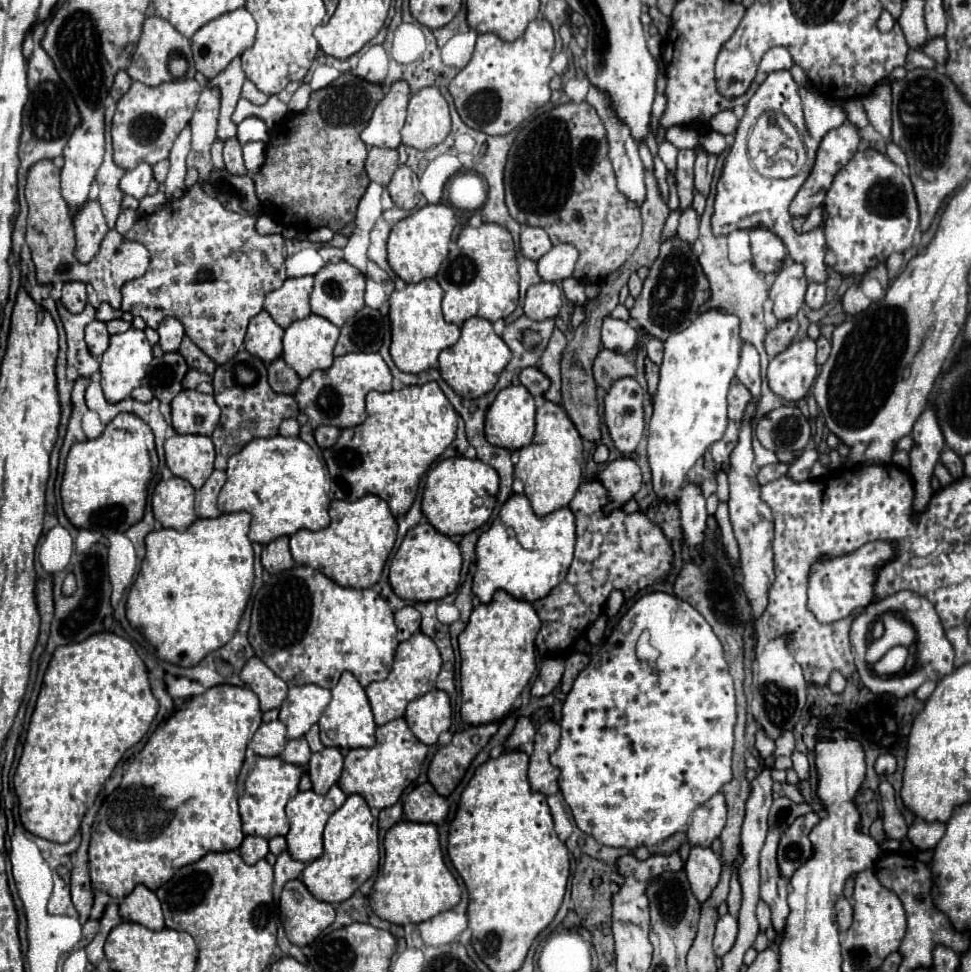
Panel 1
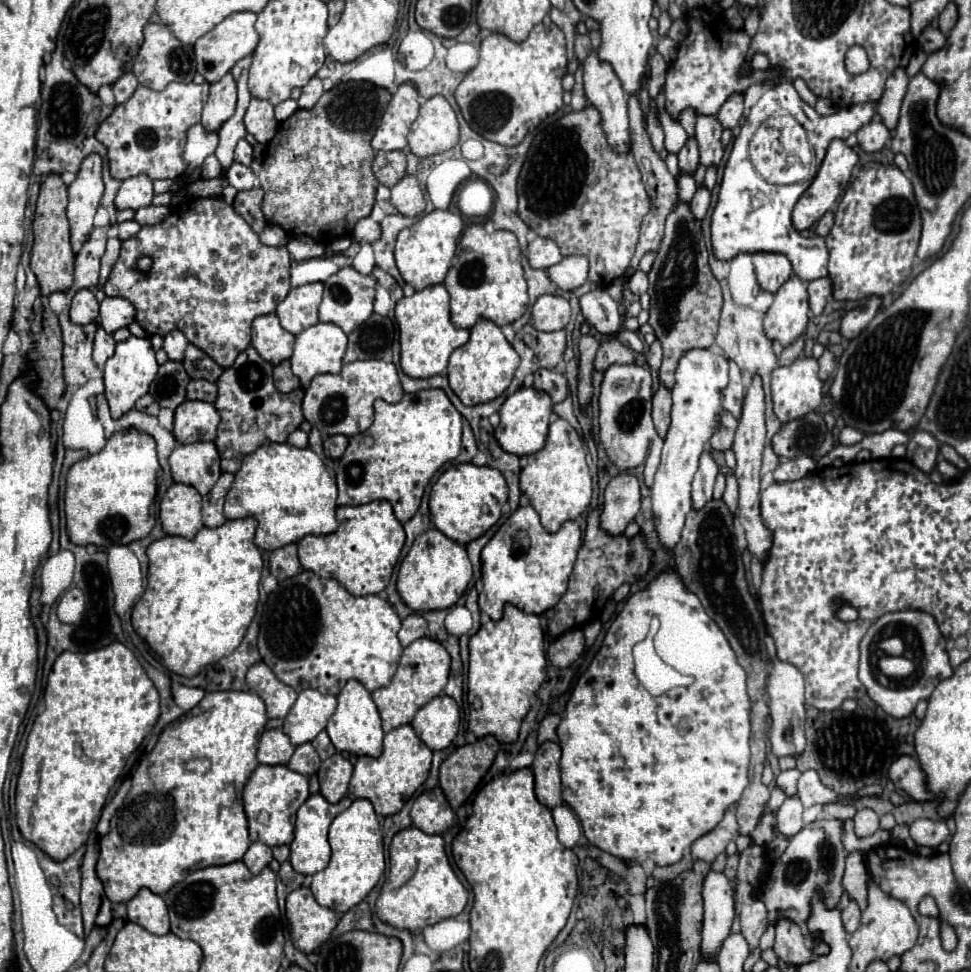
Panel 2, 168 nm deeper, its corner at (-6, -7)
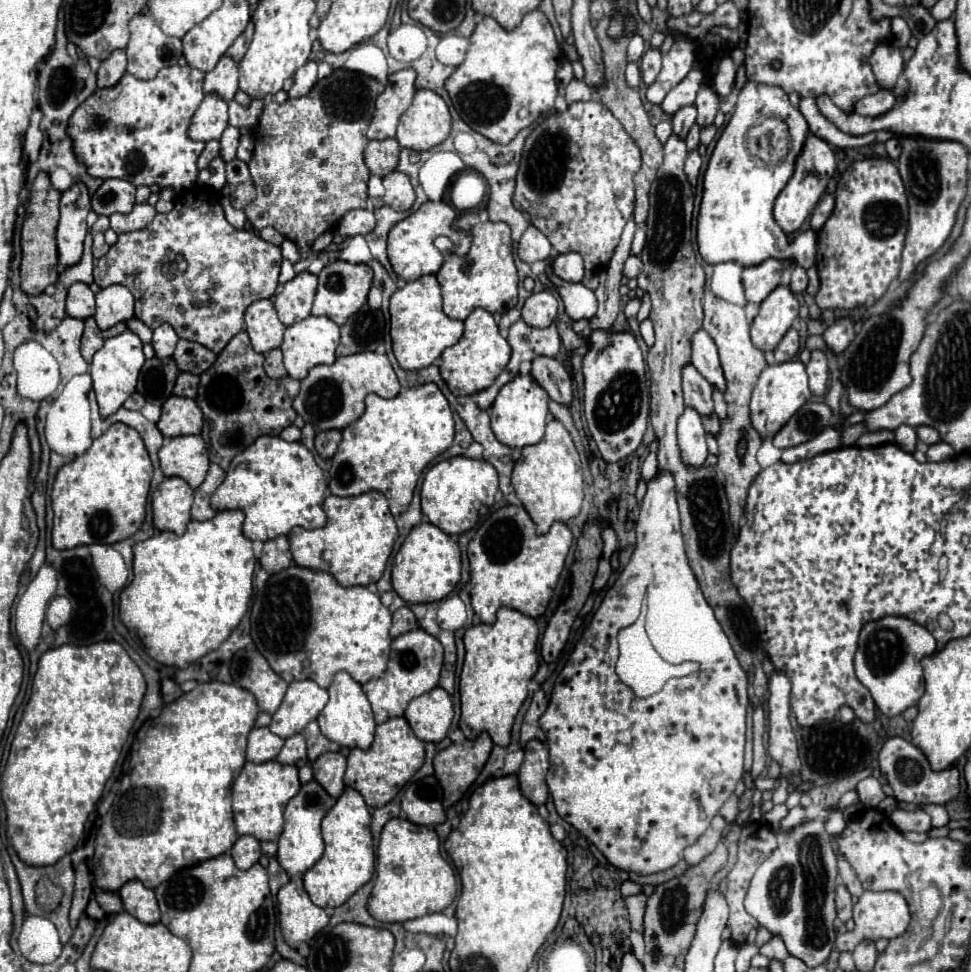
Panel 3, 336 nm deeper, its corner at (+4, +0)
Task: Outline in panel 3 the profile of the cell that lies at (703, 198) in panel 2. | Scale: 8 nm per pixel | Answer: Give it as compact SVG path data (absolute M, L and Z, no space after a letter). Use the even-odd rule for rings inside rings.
M691 151L687 155L687 161L685 161L685 175L691 183L691 187L697 185L697 175L699 175L699 169L701 169L701 157L697 151Z

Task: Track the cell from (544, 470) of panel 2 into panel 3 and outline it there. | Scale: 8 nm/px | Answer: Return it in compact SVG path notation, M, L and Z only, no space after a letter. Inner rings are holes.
M557 419L547 423L545 437L537 445L523 447L519 461L513 467L511 485L523 507L537 525L537 533L547 533L555 521L569 521L579 515L583 501L583 473L579 453L565 425Z

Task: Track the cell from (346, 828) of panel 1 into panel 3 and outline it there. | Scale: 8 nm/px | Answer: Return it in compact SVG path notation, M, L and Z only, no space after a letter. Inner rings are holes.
M345 789L333 809L323 819L323 857L305 871L303 883L311 901L319 907L339 907L343 905L359 887L363 887L375 871L375 853L370 829L371 813L365 805L361 793L355 789Z

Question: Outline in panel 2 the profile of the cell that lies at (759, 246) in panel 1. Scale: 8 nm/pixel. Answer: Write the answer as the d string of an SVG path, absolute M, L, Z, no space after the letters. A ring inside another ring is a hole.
M757 252L753 254L753 266L761 290L771 294L775 294L781 284L791 276L791 262L783 254Z

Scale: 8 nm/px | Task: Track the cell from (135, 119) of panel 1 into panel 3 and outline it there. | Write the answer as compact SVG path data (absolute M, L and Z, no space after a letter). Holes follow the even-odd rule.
M173 65L159 71L159 75L151 81L135 79L133 75L125 73L121 81L111 89L97 89L89 99L85 99L69 121L69 137L73 137L73 149L77 149L77 157L85 161L89 175L101 179L127 179L133 185L159 185L171 187L175 191L185 191L197 181L197 157L203 151L203 143L191 141L187 137L187 127L191 115L203 101L203 77L205 73L193 69L189 65Z

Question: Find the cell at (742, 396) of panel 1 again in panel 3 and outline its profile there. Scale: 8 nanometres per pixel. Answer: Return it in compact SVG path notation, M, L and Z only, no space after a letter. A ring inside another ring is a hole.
M703 329L693 335L693 357L691 357L691 363L717 391L725 391L727 383L725 383L721 361L719 361L717 345Z

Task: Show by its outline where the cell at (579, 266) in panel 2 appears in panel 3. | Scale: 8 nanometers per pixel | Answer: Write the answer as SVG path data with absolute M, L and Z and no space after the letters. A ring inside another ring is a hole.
M561 253L551 261L553 273L563 281L581 281L583 277L583 261L579 253Z

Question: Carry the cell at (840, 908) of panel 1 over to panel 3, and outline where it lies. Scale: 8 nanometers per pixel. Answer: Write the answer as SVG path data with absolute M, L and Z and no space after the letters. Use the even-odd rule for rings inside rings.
M839 885L837 887L837 897L835 897L835 903L837 903L837 917L847 923L851 919L851 909L853 909L853 903L851 903L851 893L847 891L845 885Z

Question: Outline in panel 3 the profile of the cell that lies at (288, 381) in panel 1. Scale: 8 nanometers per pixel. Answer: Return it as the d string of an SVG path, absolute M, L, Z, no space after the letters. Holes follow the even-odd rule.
M273 349L273 351L265 353L265 373L271 379L279 379L279 377L287 375L287 371L283 367L283 359L281 359L281 349Z

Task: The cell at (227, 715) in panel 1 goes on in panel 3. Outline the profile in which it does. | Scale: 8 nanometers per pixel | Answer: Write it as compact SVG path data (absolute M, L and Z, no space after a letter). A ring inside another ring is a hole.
M221 681L199 683L193 691L163 707L139 749L131 754L131 760L137 765L126 773L121 793L97 831L95 855L91 861L97 887L103 891L119 891L127 881L139 879L145 887L155 889L173 877L175 871L223 855L233 847L237 831L231 811L231 783L247 761L247 735L255 725L257 713L259 709L253 693L235 683Z

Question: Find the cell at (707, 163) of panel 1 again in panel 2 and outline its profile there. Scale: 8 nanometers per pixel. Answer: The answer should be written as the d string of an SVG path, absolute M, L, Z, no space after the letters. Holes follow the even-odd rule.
M699 116L695 126L695 138L699 142L699 154L701 164L711 166L719 164L723 158L723 146L721 146L721 132L723 126L719 124L717 116Z

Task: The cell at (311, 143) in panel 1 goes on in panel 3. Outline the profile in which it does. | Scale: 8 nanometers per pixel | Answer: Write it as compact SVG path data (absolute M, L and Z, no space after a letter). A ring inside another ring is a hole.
M337 69L329 77L319 79L309 95L287 99L281 105L273 101L265 105L261 123L255 129L255 151L249 161L257 197L245 207L245 215L257 231L261 231L263 227L273 227L283 237L295 241L301 253L307 253L313 241L321 233L331 231L347 211L365 207L369 181L369 169L363 163L363 151L369 143L365 133L373 117L375 99L381 89L383 85L377 79Z

